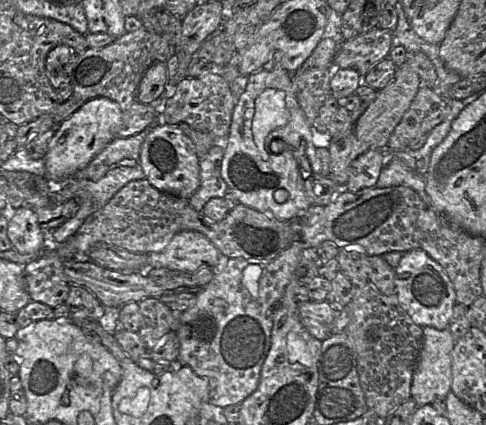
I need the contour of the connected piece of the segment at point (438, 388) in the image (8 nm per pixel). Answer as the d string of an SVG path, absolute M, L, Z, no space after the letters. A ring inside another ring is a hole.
M423 328L423 345L413 375L411 398L418 406L446 397L452 384L452 351L456 340L449 328Z

